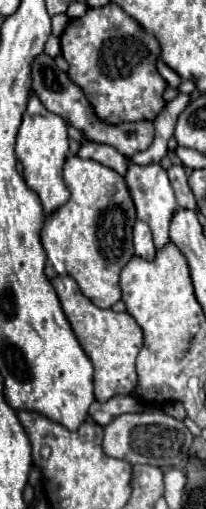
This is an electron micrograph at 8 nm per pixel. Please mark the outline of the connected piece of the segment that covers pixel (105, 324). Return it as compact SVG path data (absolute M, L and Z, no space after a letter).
M68 275L52 281L62 309L80 341L84 353L94 365L94 395L98 401L108 401L114 395L132 395L138 387L136 355L142 349L144 333L130 313L116 313L112 309L96 307L88 297L82 295L76 281Z

